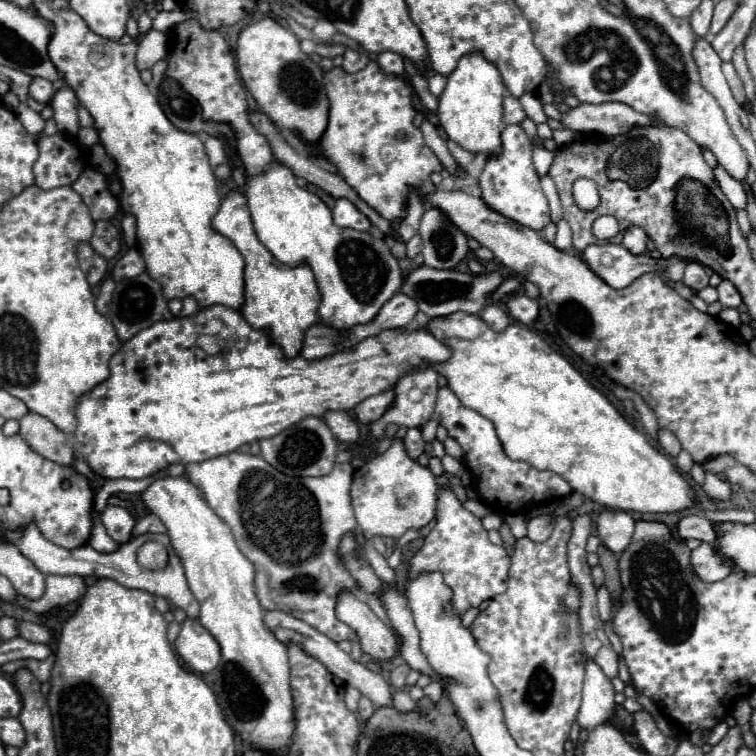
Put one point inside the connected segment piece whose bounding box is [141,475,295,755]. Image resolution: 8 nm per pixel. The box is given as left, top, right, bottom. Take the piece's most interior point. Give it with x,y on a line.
254,677

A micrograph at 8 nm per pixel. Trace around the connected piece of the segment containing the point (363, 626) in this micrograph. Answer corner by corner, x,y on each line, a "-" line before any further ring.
345,589
339,593
335,615
357,633
363,653
377,661
385,661
395,655
399,645
397,635
371,611
365,601
361,601
355,591

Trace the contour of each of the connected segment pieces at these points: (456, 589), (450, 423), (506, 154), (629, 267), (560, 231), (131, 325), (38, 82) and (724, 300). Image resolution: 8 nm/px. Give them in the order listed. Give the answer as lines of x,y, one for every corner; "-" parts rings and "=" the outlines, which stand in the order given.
449,485
439,487
435,521
437,523
425,537
423,547
409,559
409,579
431,571
443,573
445,583
453,589
451,609
455,615
463,615
467,609
479,607
483,601
503,593
507,589
507,571
511,559
503,547
497,547
489,541
481,519
463,507
=
441,387
439,389
439,397
437,397
437,407
435,407
435,415
421,427
421,435
427,443
433,441
435,437
435,429
443,425
449,433
449,437
453,437
463,453
465,453
465,461
473,473
473,479
477,481
477,489
479,493
495,507
499,507
501,511
507,513
517,513
517,505
519,503
533,503
533,501
547,501
547,499
555,499
555,497
567,497
573,489
571,485
555,475
553,471
539,471
535,467
531,467
527,461
513,461
503,453
503,447
495,435
495,427
489,419
485,419
483,415
479,415
477,411
461,405
461,401
455,397
455,393
449,387
=
507,125
501,133
501,147
503,147
501,155
499,153
489,155
487,165
479,177
481,199
487,203
489,209
501,213
503,217
533,231
543,231
551,223
551,217
549,217
547,197
541,191
539,175
531,161
533,155
531,139
521,129
521,125
=
601,243
601,245
589,245
583,253
581,253
583,261
589,265
589,269
599,275
609,287
613,289
625,289
629,287
637,277
641,277
643,273
655,271
655,273
665,273
671,281
681,281
683,279
683,269
685,263
677,257
673,259
653,259
649,255
633,255
629,253
623,245
613,245
613,243
=
561,219
557,223
557,239
553,241
553,245
559,249
559,251
571,251
573,249
573,243
571,243
571,227
565,219
=
141,273
135,279
127,279
127,281
121,281
121,283
115,285
113,301
111,301
107,319
111,319
111,323
117,331
117,337
121,341
127,341
133,335
137,335
139,331
151,327
151,323
157,323
157,321
163,321
163,319
173,319
171,311
167,311
167,309
169,307
167,307
165,297
161,295
159,283
153,281
147,273
=
35,77
33,83
29,85
29,97
33,97
37,103
47,105
53,97
53,83
41,77
=
721,281
717,291
719,291
719,301
721,301
723,307
737,309
741,305
741,295
737,293
737,289
735,289
735,285
731,281

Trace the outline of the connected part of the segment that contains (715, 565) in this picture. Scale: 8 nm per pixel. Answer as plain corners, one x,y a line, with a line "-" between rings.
701,543
691,553
691,565
693,565
695,573
699,575
699,579
703,579
705,583
721,581
735,569
731,559
721,555
715,549
715,545
711,545
711,543

